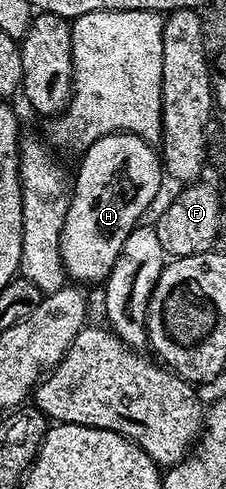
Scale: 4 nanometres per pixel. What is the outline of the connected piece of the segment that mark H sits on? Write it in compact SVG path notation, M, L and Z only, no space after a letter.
M119 132L117 134L107 134L105 137L98 138L86 151L82 152L80 156L80 163L77 169L77 175L73 177L72 195L70 199L69 209L66 211L65 224L62 226L61 231L61 257L63 267L66 269L68 276L80 284L87 285L89 283L104 282L109 273L112 271L113 265L117 261L117 257L120 256L121 248L125 245L125 240L129 237L129 233L140 224L140 219L145 211L150 207L155 197L158 195L161 189L161 183L165 181L165 175L162 170L162 158L158 153L158 150L141 137L137 137L136 134L125 134Z

